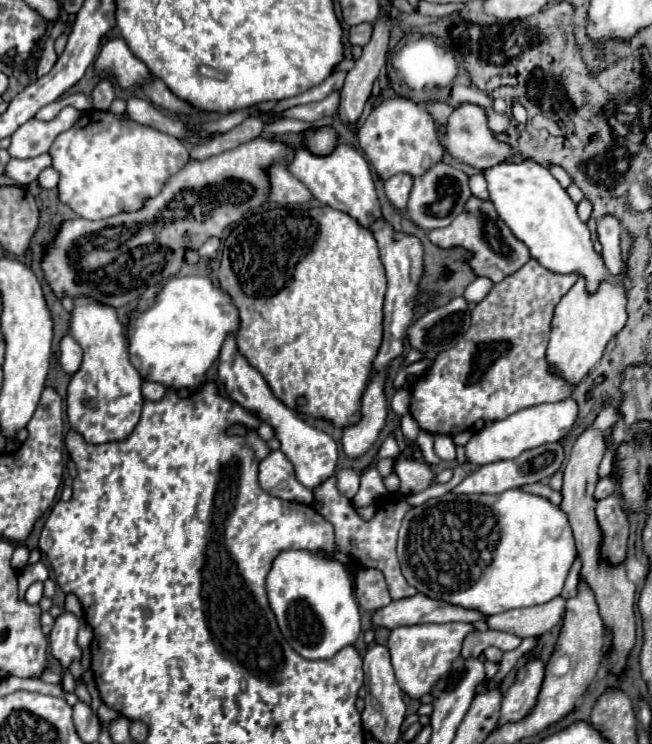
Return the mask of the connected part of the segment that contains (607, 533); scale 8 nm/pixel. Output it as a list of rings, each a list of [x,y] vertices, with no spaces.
[[[613,493],[597,501],[597,521],[603,531],[601,555],[611,563],[623,561],[629,539],[629,521],[619,495]]]

